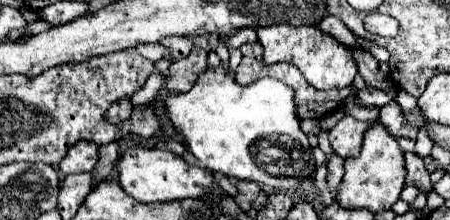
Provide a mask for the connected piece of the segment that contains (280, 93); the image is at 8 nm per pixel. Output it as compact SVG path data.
M206 69L200 73L194 87L186 93L168 95L164 101L166 115L174 131L182 137L184 147L198 159L198 165L210 171L220 171L226 177L246 179L270 189L288 189L302 181L302 171L292 175L272 175L256 165L250 145L272 135L288 135L312 155L310 141L300 129L300 119L294 115L294 93L278 79L260 79L248 87L240 87L226 71Z

